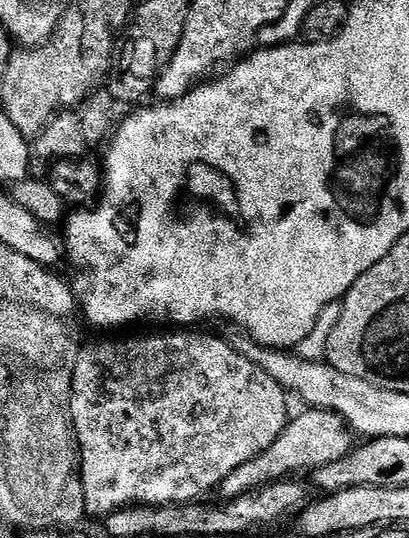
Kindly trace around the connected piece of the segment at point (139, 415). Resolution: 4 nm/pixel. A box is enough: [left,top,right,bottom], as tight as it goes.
[68,329,290,517]

